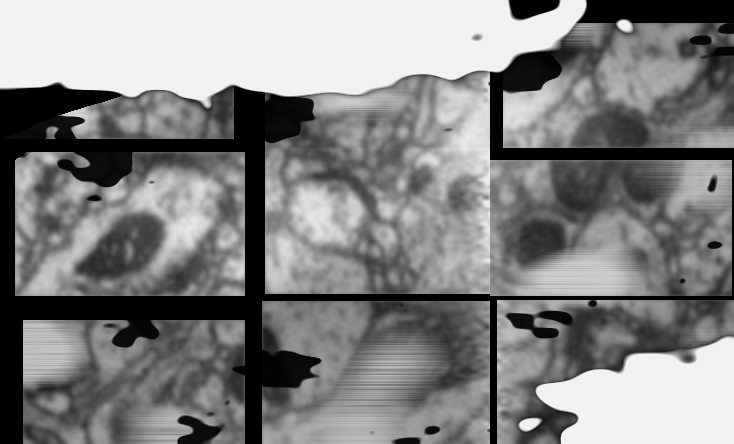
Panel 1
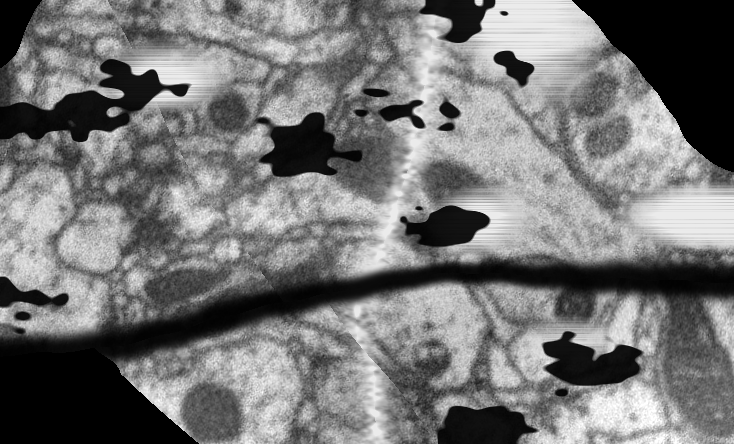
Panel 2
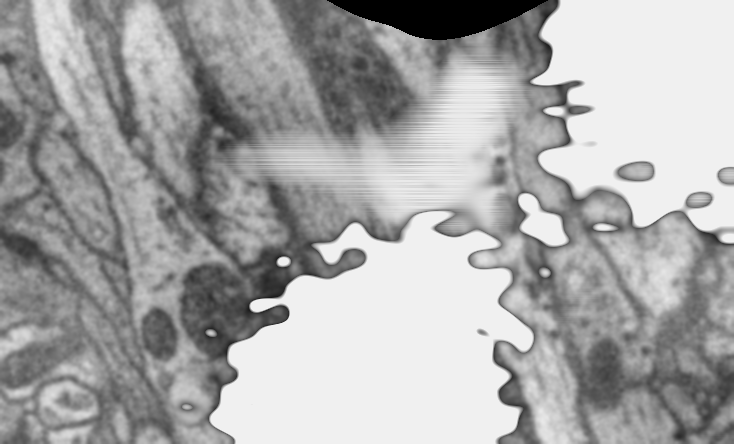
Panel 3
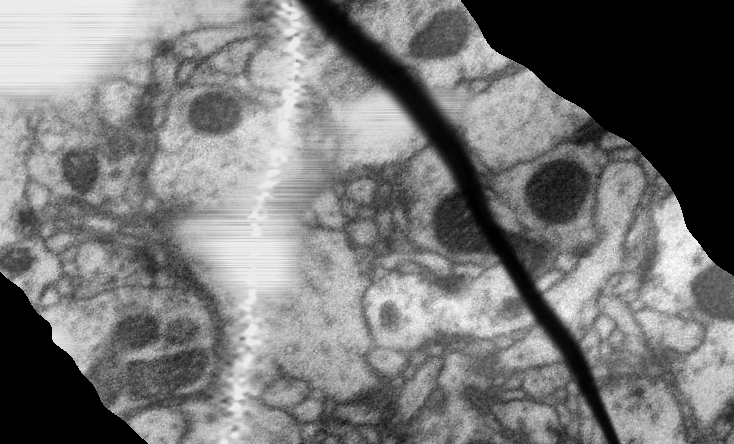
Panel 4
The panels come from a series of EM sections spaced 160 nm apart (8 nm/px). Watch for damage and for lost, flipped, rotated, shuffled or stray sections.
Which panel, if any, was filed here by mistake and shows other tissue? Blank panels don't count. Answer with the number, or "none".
3

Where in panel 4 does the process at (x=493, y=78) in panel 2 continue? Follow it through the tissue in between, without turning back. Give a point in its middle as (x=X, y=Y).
(x=286, y=393)

